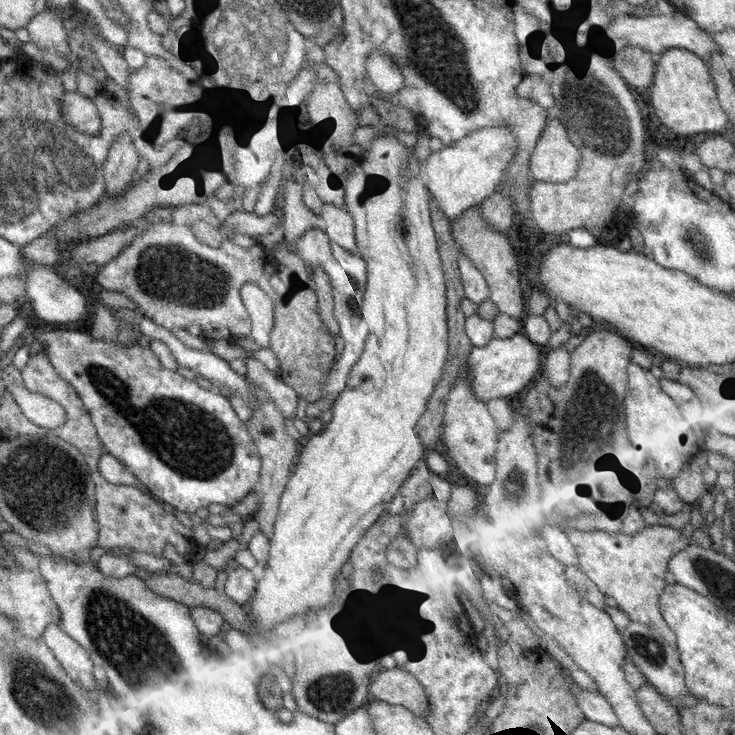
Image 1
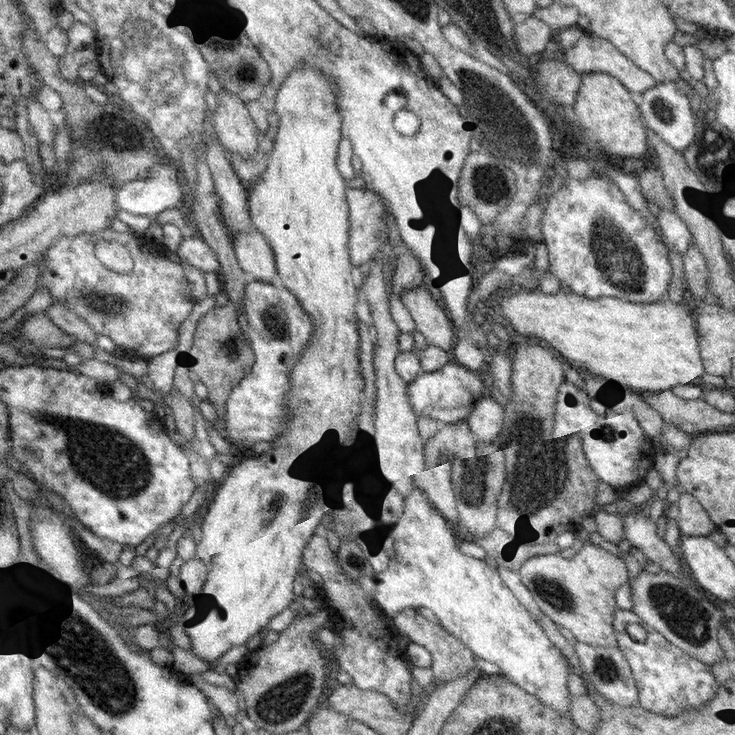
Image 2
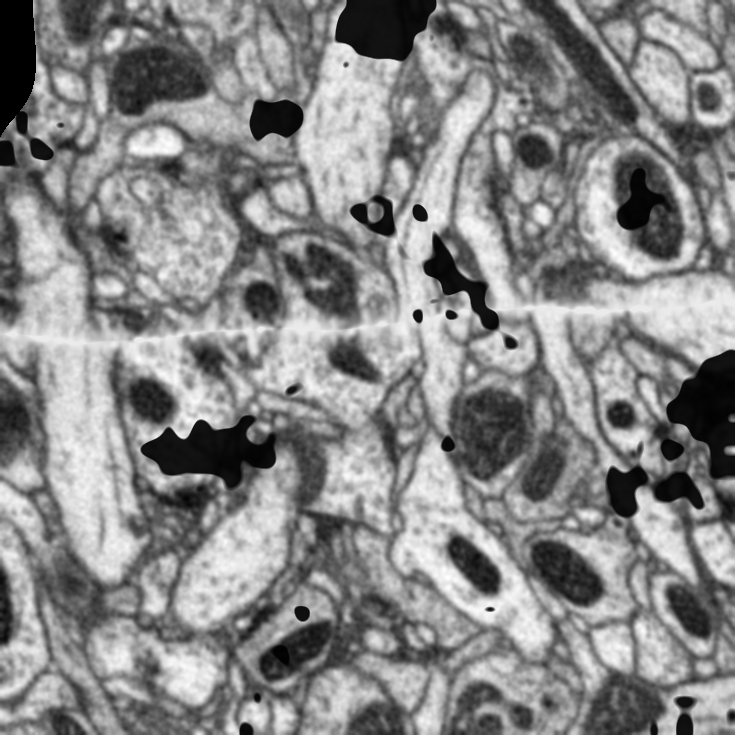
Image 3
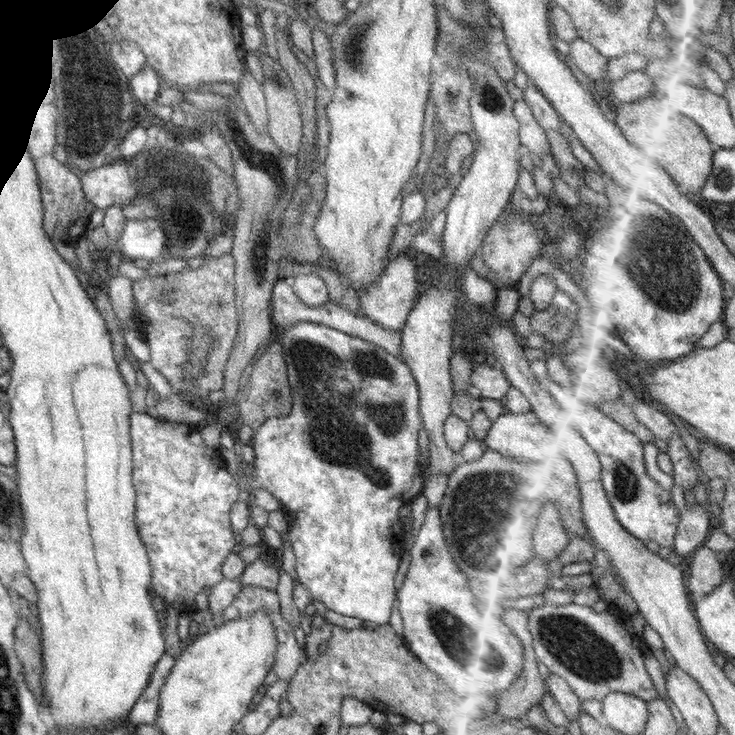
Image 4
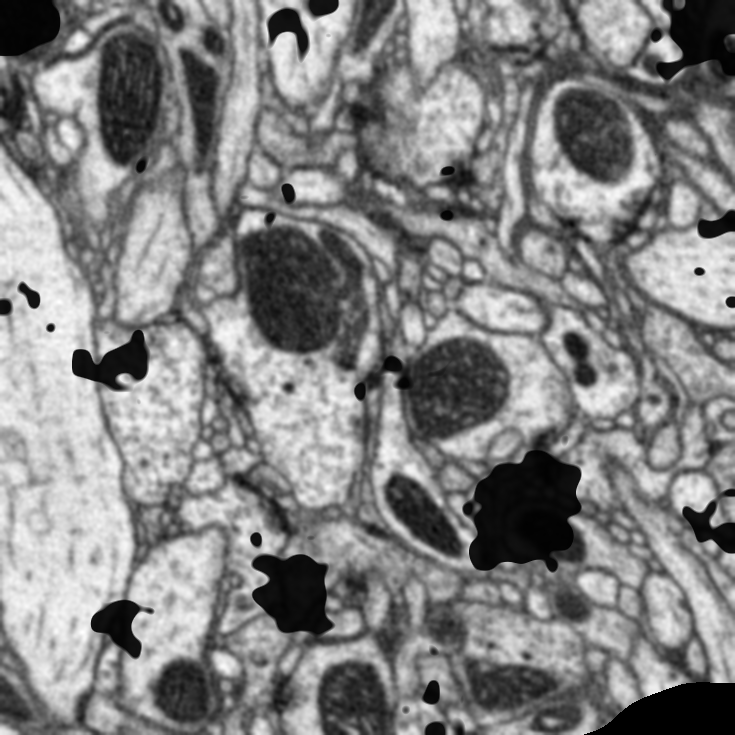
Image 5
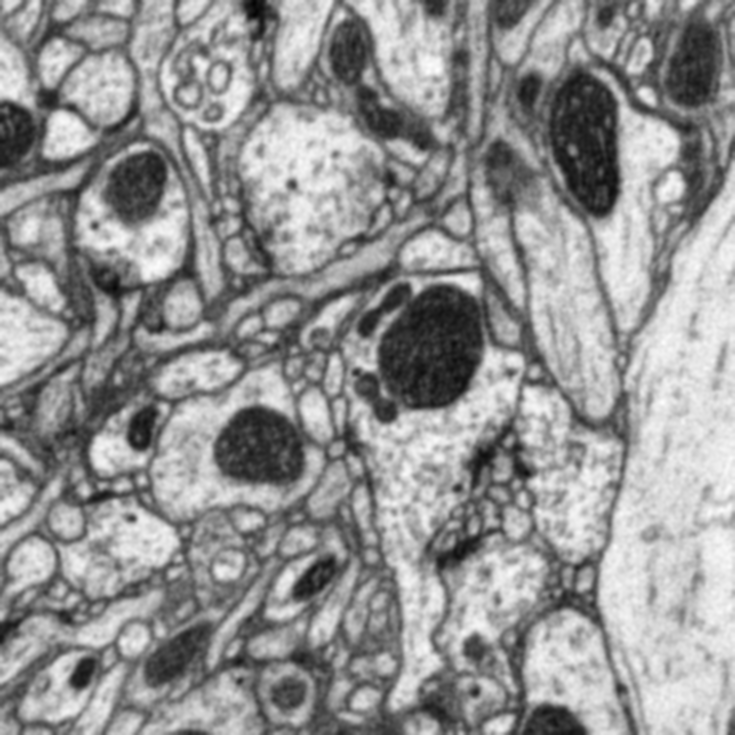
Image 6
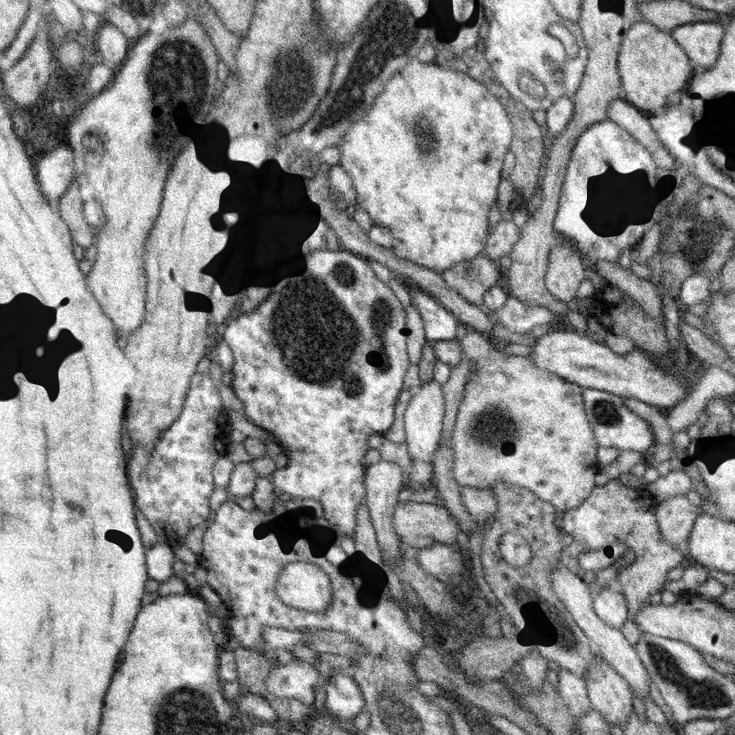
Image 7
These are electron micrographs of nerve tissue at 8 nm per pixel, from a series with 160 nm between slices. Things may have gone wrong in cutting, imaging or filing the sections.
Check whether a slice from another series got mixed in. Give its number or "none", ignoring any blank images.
none

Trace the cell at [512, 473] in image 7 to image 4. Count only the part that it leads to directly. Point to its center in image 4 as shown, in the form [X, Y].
[494, 510]

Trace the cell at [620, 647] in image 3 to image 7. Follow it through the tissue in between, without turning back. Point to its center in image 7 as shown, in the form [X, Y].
[610, 605]

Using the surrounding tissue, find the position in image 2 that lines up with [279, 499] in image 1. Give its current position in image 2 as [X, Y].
[205, 520]

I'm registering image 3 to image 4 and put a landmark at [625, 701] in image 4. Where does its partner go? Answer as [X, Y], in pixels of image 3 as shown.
[618, 626]

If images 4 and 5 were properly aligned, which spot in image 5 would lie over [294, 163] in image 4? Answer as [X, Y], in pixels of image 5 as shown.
[233, 52]

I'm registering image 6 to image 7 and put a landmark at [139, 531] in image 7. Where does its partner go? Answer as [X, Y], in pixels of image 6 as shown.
[606, 552]

